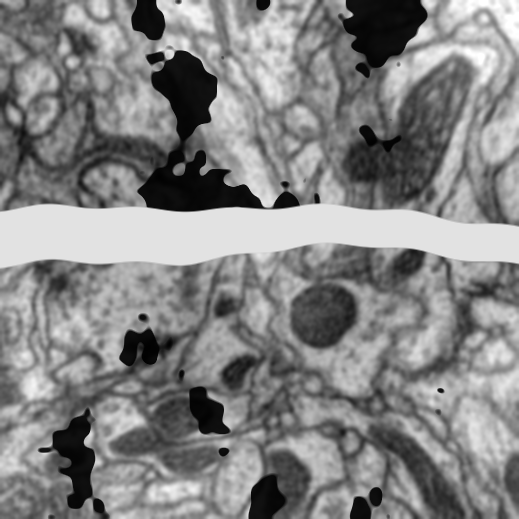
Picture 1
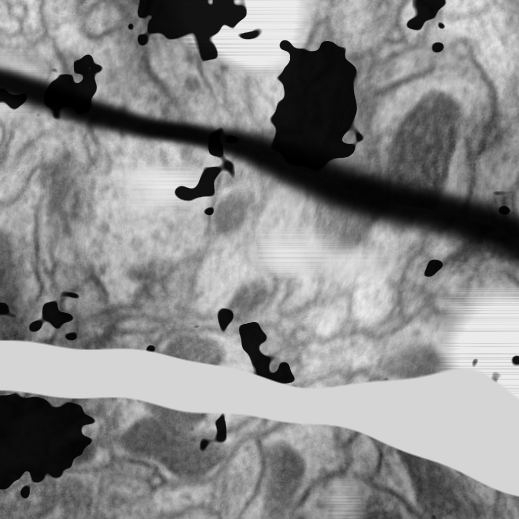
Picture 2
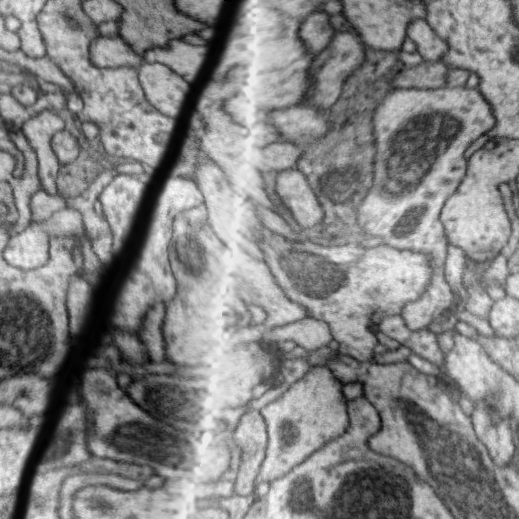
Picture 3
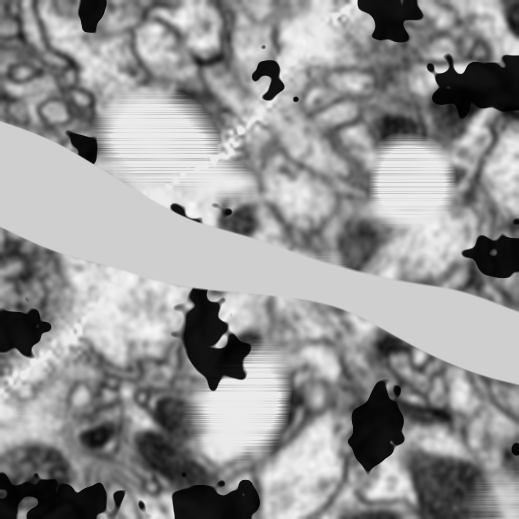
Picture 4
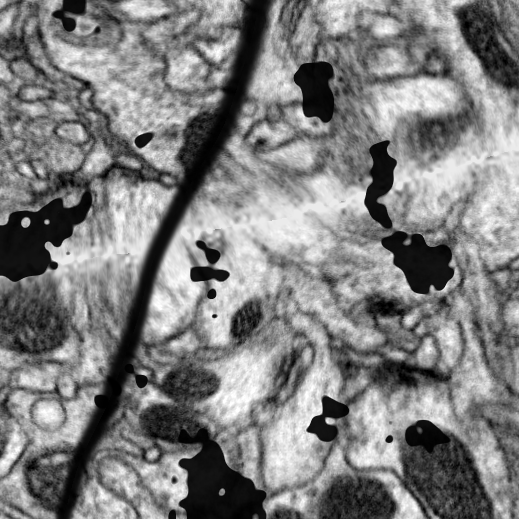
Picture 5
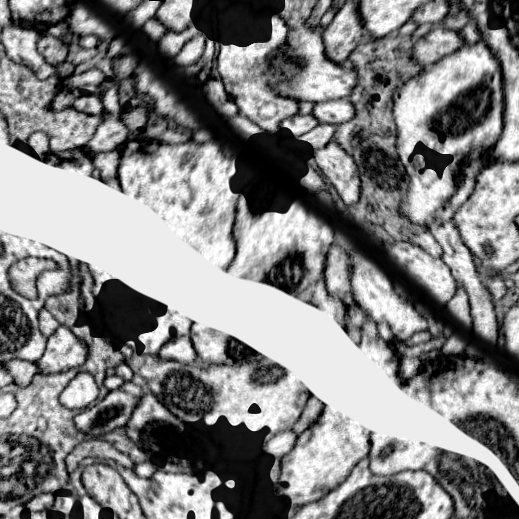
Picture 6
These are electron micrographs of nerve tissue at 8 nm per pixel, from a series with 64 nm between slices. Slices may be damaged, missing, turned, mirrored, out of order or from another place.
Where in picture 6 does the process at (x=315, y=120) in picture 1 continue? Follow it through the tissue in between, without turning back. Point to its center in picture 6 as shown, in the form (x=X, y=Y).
(x=331, y=113)

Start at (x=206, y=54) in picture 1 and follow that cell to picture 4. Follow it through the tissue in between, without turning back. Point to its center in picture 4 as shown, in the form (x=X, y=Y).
(x=216, y=74)

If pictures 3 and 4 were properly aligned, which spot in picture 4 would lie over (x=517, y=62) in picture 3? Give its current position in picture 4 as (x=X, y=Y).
(x=518, y=32)

